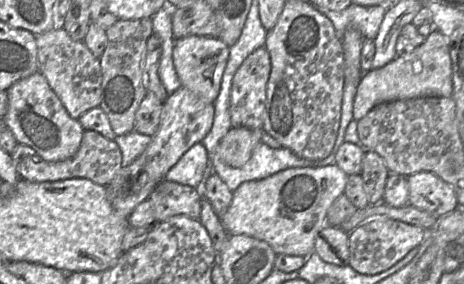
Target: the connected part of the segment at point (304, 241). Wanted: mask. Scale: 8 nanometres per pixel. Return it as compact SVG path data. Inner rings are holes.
M335 163L324 167L288 168L261 180L243 182L235 191L230 206L220 218L230 235L248 235L266 242L276 254L308 256L315 239L326 225L326 214L334 200L343 194L348 175Z

